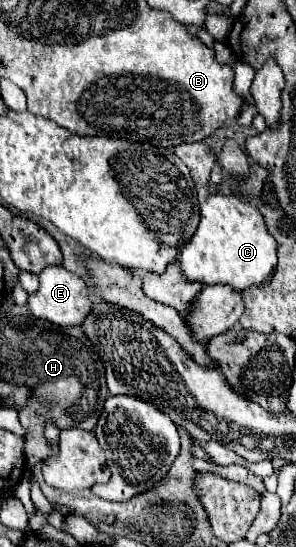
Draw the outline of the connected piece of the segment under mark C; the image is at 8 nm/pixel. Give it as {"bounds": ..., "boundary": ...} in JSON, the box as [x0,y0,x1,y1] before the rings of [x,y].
{"bounds":[177,194,277,292],"boundary":[[[211,194],[201,204],[197,232],[177,256],[177,266],[185,280],[201,284],[229,284],[237,292],[261,286],[273,274],[275,264],[277,242],[267,232],[261,212],[233,194]]]}

